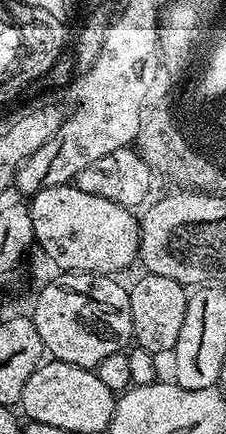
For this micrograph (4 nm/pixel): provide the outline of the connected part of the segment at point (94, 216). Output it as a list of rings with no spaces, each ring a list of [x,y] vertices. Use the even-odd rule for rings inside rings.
[[[50,186],[44,190],[38,190],[29,198],[29,209],[33,220],[33,232],[38,249],[43,249],[43,254],[59,266],[63,272],[78,272],[80,274],[106,274],[118,275],[118,270],[123,270],[139,256],[139,224],[134,209],[113,204],[113,200],[105,200],[105,196],[89,196],[89,192],[81,192],[74,186]]]

